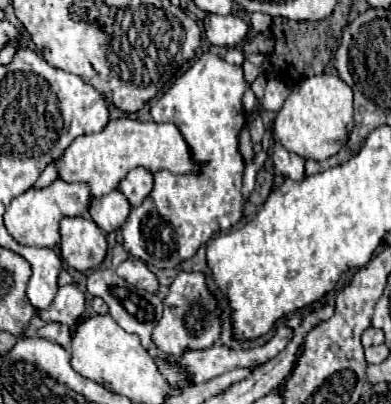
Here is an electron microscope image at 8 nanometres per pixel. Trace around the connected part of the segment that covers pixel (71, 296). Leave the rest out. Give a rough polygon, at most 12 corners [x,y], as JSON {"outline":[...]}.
{"outline":[[75,284],[61,286],[39,318],[75,326],[85,314],[85,296]]}

